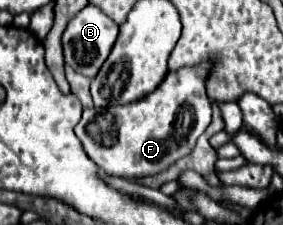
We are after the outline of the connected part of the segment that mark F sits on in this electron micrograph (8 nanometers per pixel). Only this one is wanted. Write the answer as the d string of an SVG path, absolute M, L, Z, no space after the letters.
M204 67L170 71L160 87L144 99L102 109L84 109L76 135L86 155L102 171L116 177L148 177L166 171L178 159L192 153L196 139L204 133L212 117L212 103L204 87Z

